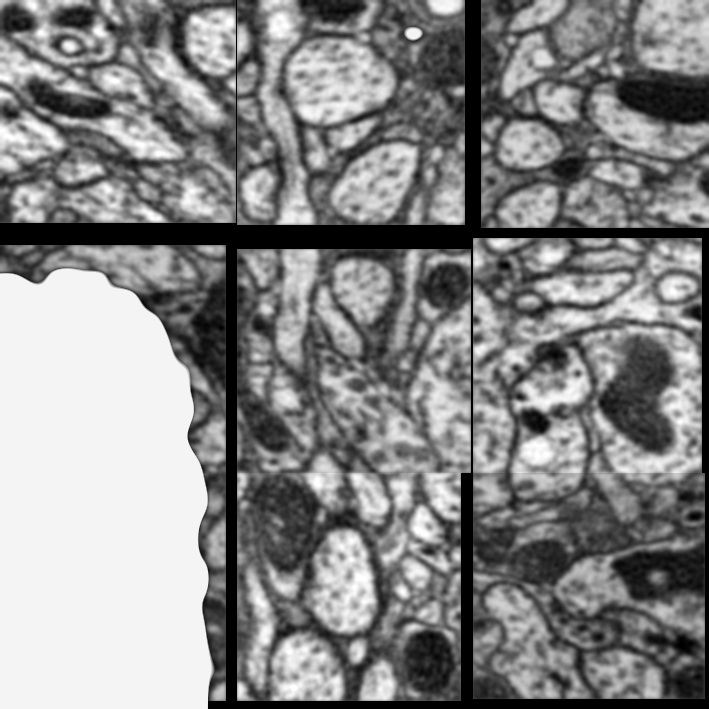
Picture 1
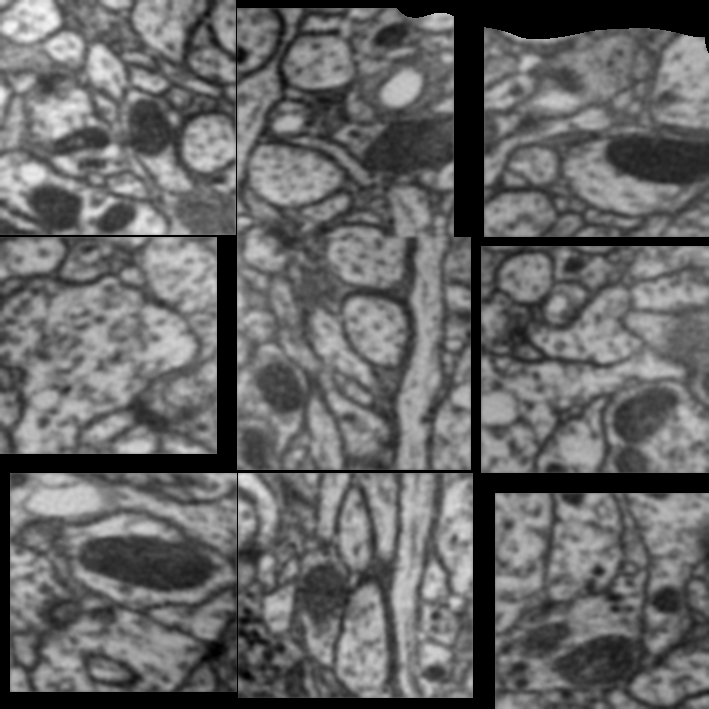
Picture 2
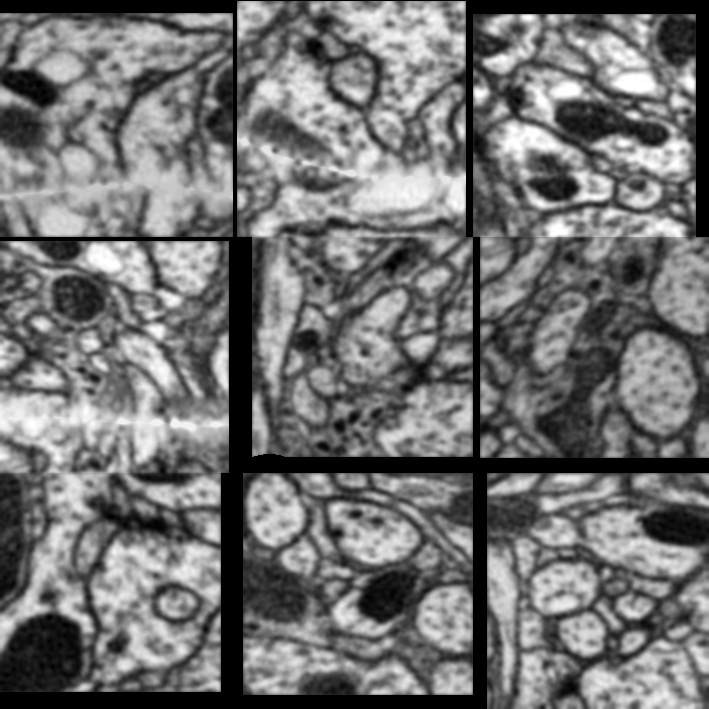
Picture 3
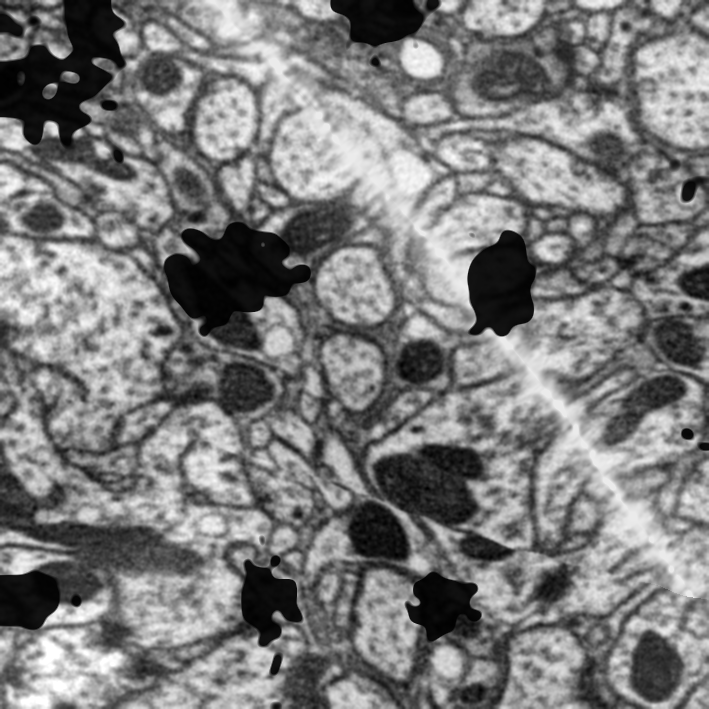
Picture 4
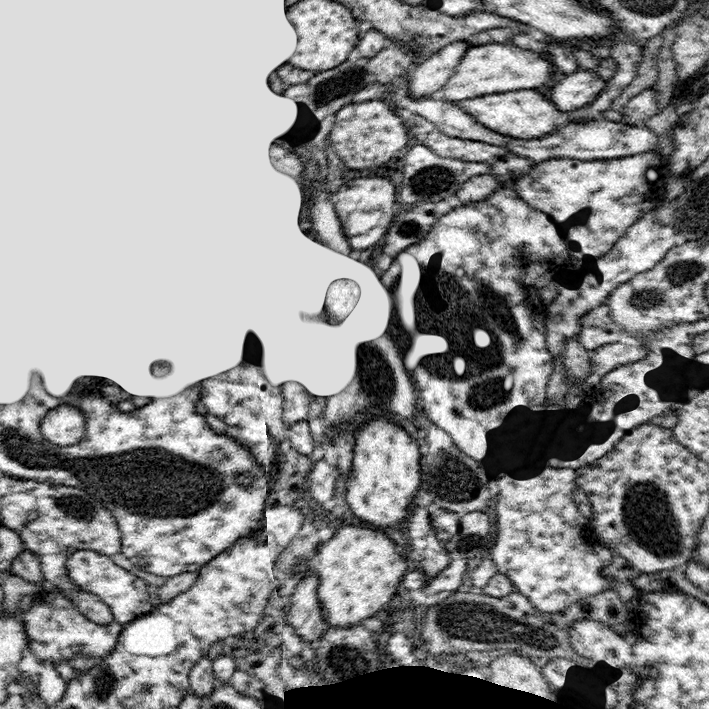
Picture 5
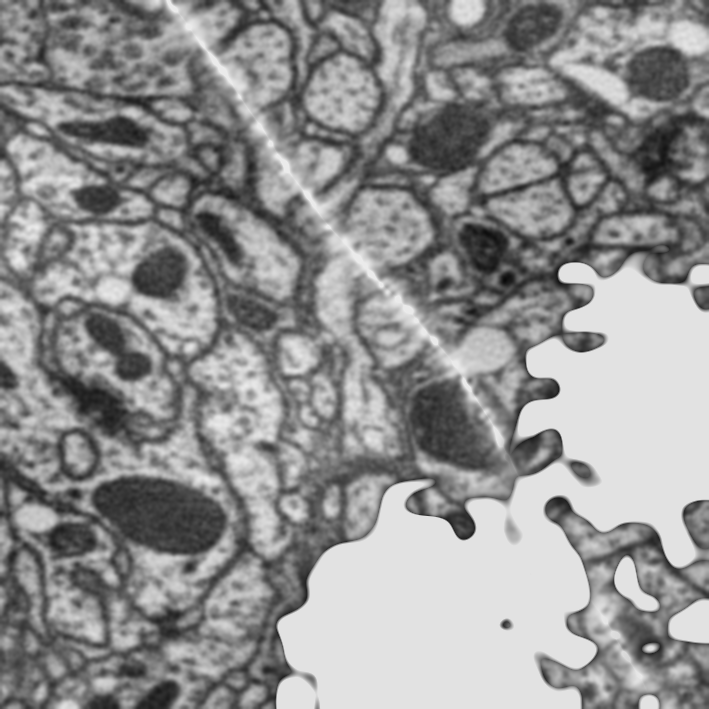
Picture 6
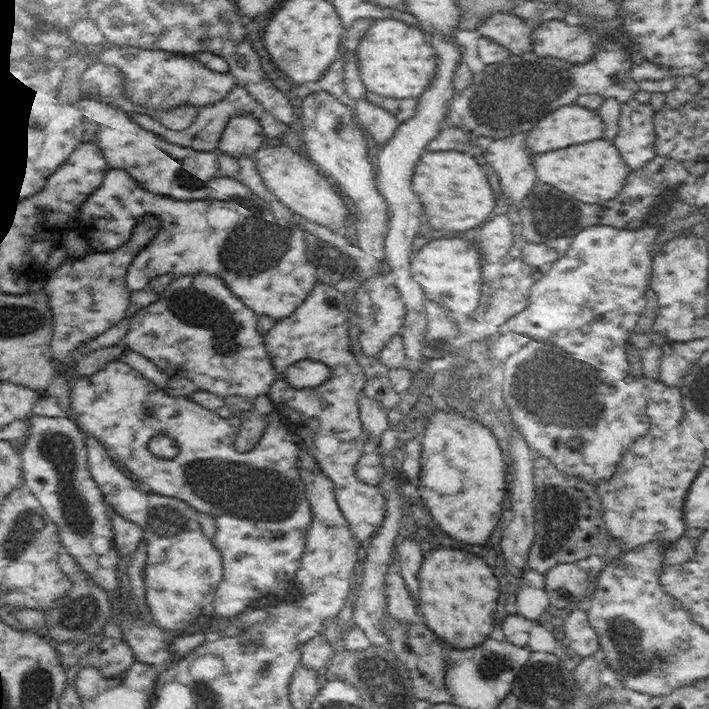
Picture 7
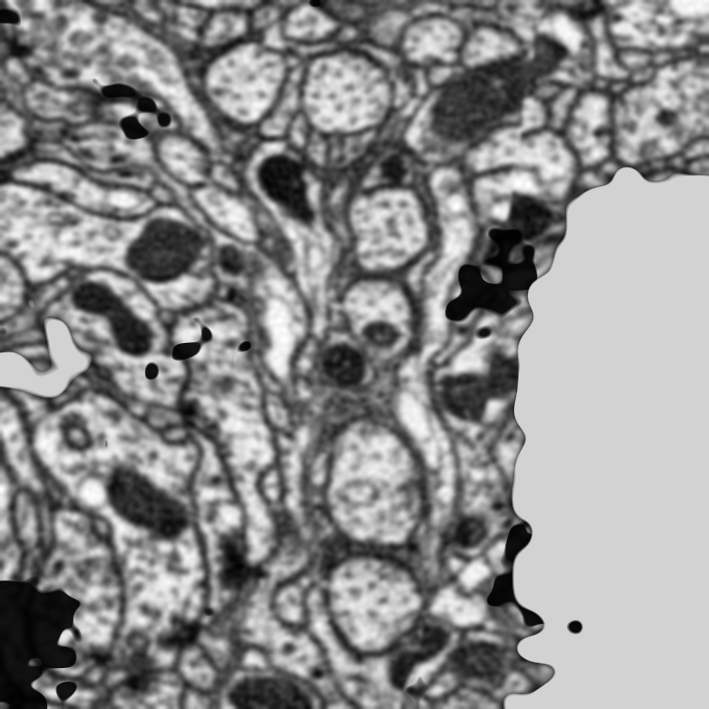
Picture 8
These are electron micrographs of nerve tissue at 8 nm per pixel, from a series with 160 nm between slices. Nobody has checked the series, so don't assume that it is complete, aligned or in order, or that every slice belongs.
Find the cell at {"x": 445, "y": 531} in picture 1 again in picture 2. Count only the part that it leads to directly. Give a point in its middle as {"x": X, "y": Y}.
{"x": 434, "y": 584}

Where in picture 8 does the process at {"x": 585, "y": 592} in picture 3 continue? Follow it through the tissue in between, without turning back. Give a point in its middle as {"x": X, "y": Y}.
{"x": 506, "y": 147}

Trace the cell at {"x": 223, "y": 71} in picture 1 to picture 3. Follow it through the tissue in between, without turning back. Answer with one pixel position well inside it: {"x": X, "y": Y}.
{"x": 275, "y": 512}

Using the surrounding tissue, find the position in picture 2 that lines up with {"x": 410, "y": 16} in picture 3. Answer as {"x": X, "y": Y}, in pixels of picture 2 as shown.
{"x": 77, "y": 342}

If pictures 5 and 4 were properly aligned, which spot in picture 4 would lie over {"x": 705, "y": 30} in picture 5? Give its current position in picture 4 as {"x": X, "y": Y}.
{"x": 662, "y": 195}

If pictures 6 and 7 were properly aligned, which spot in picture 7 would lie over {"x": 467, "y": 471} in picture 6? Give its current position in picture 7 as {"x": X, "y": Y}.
{"x": 560, "y": 438}

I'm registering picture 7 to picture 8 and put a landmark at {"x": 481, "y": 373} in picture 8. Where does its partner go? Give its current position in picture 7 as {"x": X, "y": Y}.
{"x": 570, "y": 364}

